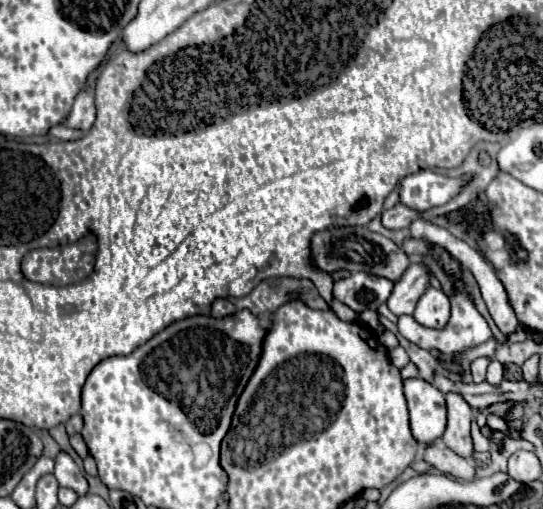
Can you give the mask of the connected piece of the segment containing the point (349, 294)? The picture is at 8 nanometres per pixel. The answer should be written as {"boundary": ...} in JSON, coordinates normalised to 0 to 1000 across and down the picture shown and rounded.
{"boundary":[[[652,536],[615,552],[611,580],[626,595],[641,599],[648,611],[667,615],[674,607],[692,611],[703,595],[711,595],[722,576],[722,564],[726,556],[707,544],[692,544],[681,536]]]}

